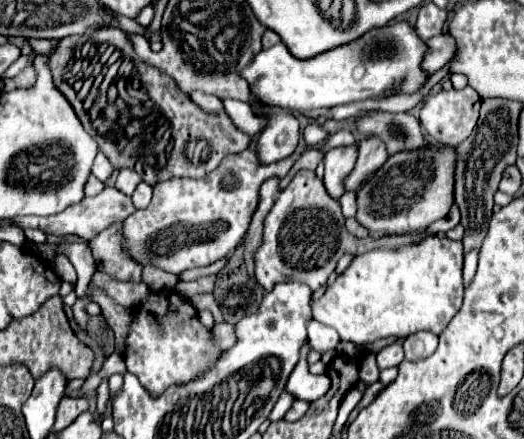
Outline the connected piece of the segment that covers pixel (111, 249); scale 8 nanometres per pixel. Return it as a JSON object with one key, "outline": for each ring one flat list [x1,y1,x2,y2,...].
{"outline":[[120,222,110,224,98,238,90,242,92,256,96,262,102,262,102,270,118,280,140,280,142,266,124,250,122,226]]}

